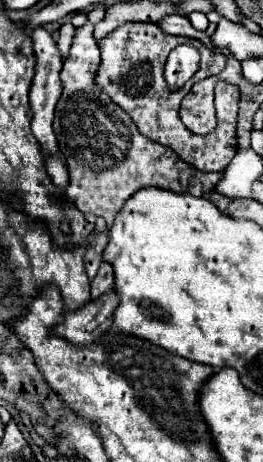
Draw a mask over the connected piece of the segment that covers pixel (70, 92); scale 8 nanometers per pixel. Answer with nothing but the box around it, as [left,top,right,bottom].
[53,22,221,228]

